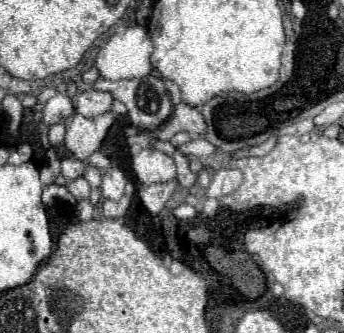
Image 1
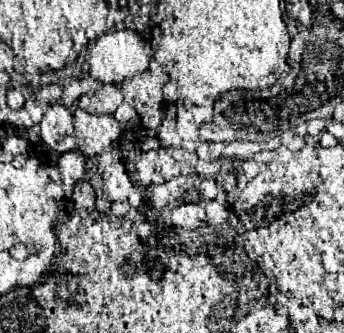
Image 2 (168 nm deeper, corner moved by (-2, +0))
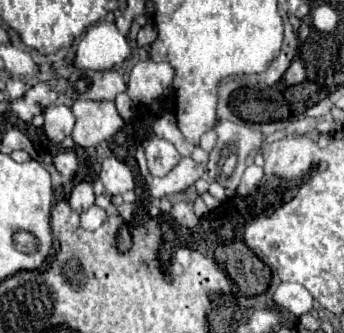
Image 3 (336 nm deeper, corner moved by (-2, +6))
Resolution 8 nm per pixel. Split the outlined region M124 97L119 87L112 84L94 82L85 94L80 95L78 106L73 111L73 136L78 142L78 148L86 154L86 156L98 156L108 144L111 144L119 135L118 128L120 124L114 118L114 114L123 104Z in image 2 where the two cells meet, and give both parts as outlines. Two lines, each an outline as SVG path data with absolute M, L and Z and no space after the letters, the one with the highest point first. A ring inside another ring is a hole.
M94 82L85 94L80 95L78 106L88 114L114 115L123 101L124 97L119 87Z
M79 106L73 109L73 136L86 156L98 156L119 135L120 124L110 114L88 114Z

